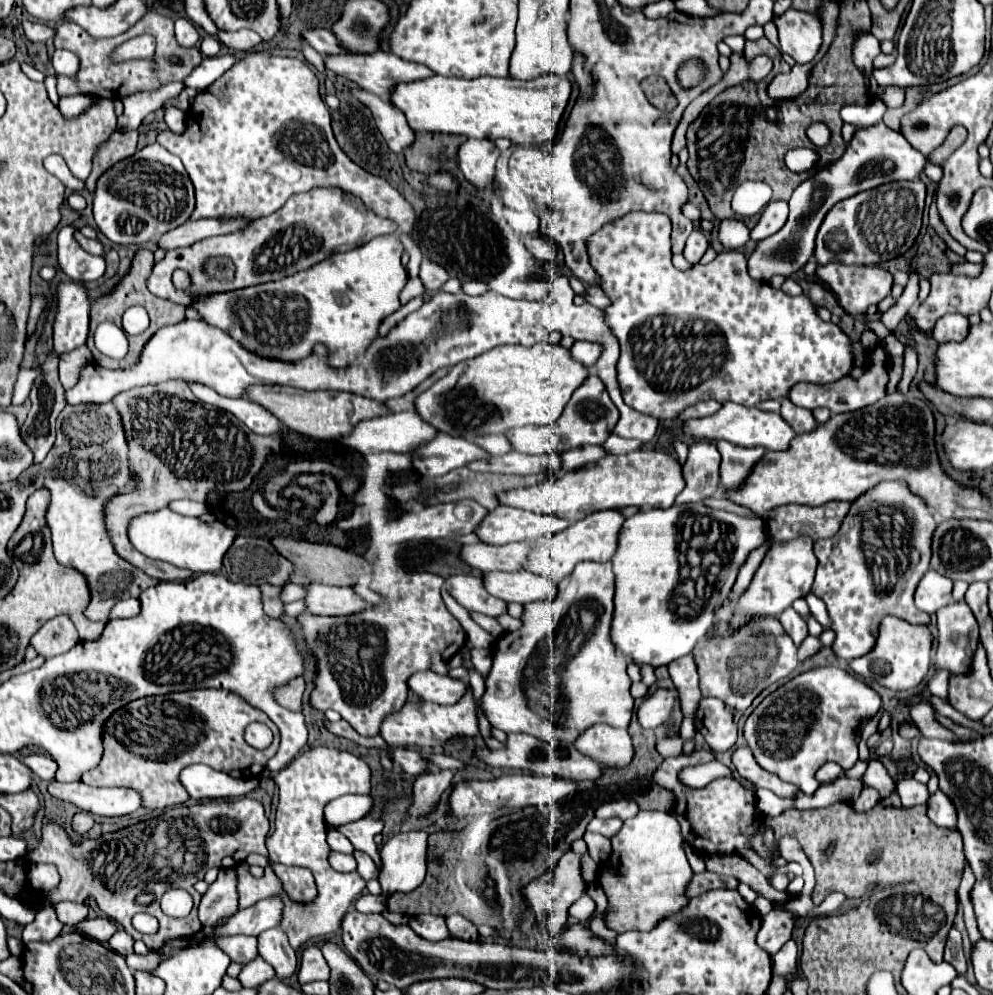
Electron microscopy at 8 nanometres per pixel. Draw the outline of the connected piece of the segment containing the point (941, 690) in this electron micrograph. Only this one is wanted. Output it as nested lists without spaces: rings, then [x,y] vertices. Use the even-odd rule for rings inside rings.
[[[935,669],[935,675],[931,677],[929,681],[929,691],[933,695],[939,695],[943,699],[947,699],[947,683],[949,683],[949,671],[943,671],[943,669]]]

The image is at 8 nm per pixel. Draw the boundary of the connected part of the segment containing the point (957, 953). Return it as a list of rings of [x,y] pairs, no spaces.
[[[953,927],[950,929],[945,945],[945,961],[953,967],[967,967],[963,947],[961,947],[961,933]]]

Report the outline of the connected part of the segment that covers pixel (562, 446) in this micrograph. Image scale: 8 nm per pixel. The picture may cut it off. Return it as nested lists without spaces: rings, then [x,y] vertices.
[[[589,375],[587,381],[573,393],[567,407],[563,409],[563,415],[551,423],[551,425],[539,425],[539,427],[519,427],[511,429],[507,433],[511,445],[515,451],[539,455],[539,453],[551,453],[551,451],[569,451],[581,445],[603,445],[607,437],[611,435],[615,423],[619,419],[619,411],[613,405],[603,381],[597,375]]]

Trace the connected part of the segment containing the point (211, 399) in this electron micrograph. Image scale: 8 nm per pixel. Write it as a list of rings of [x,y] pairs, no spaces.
[[[187,383],[191,393],[195,397],[199,397],[203,403],[215,405],[223,411],[233,413],[237,419],[241,419],[253,433],[259,435],[281,435],[283,427],[279,423],[279,419],[275,419],[275,415],[271,411],[267,411],[265,407],[249,401],[249,399],[231,399],[231,397],[223,397],[219,393],[215,393],[211,387],[201,385],[201,383]]]

